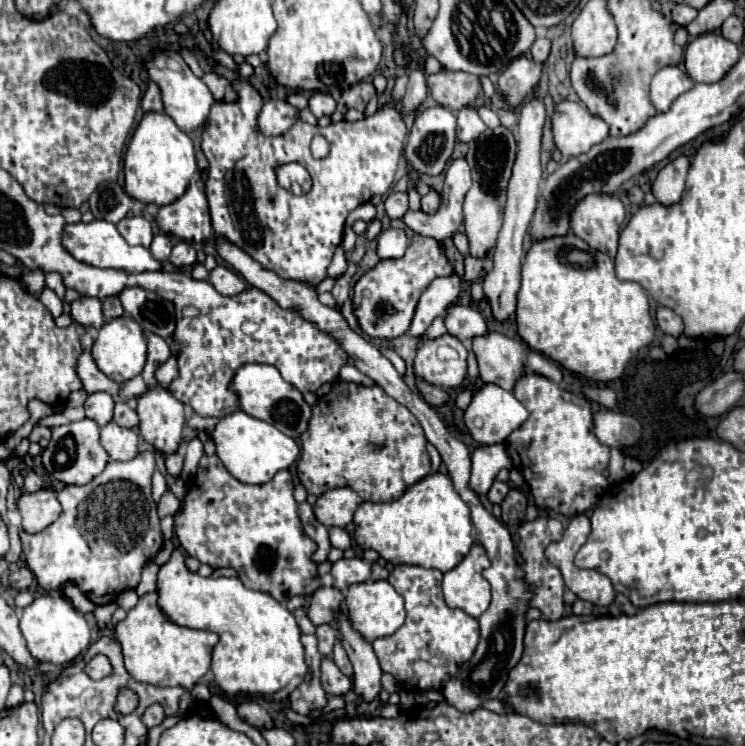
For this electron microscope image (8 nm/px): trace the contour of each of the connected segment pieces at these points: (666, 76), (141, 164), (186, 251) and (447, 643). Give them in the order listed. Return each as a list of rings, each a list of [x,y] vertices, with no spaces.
[[[677,66],[661,68],[651,82],[651,102],[657,112],[669,110],[671,102],[693,88],[693,80]]]
[[[145,112],[127,146],[123,172],[125,192],[131,198],[143,204],[171,204],[183,196],[191,178],[197,174],[193,142],[165,112]]]
[[[179,242],[179,244],[173,248],[169,262],[171,262],[173,266],[177,266],[177,268],[181,268],[181,266],[193,266],[193,264],[197,262],[197,258],[195,258],[195,248],[193,248],[191,244],[187,244],[187,242]]]
[[[401,564],[389,574],[389,584],[403,596],[407,618],[405,624],[391,636],[377,638],[373,650],[381,670],[389,672],[405,690],[439,690],[445,680],[457,674],[479,642],[479,624],[463,610],[453,610],[445,604],[441,592],[443,574],[421,566]]]

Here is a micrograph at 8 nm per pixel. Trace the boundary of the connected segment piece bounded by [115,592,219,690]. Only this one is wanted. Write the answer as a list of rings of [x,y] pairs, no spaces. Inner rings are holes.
[[[157,592],[139,598],[137,606],[127,612],[127,618],[115,626],[115,638],[123,648],[127,672],[145,684],[181,686],[193,690],[197,680],[209,670],[211,646],[219,640],[217,634],[191,630],[169,622],[157,608]]]

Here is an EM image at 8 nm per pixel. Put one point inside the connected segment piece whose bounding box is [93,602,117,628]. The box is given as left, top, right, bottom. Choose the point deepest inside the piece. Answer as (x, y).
(103, 613)

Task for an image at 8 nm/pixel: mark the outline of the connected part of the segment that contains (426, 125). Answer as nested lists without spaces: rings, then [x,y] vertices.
[[[433,106],[427,110],[421,110],[415,118],[415,124],[407,136],[405,144],[405,162],[419,174],[427,176],[439,176],[447,164],[447,160],[453,154],[453,146],[457,140],[455,134],[455,114],[445,106]]]

